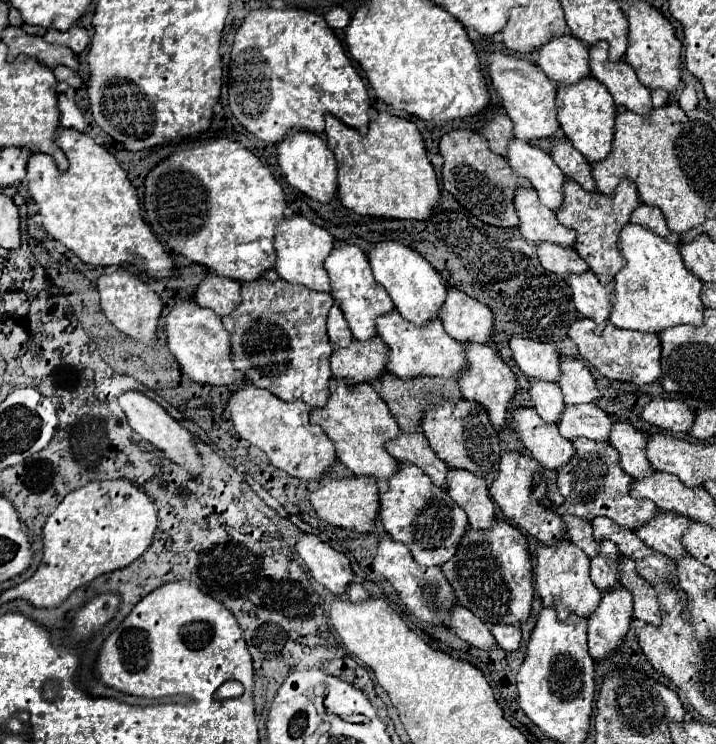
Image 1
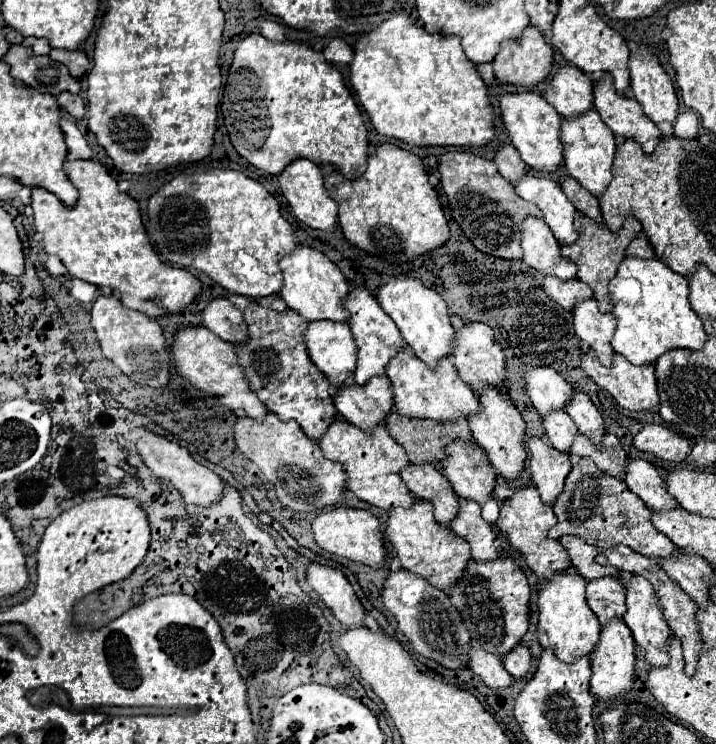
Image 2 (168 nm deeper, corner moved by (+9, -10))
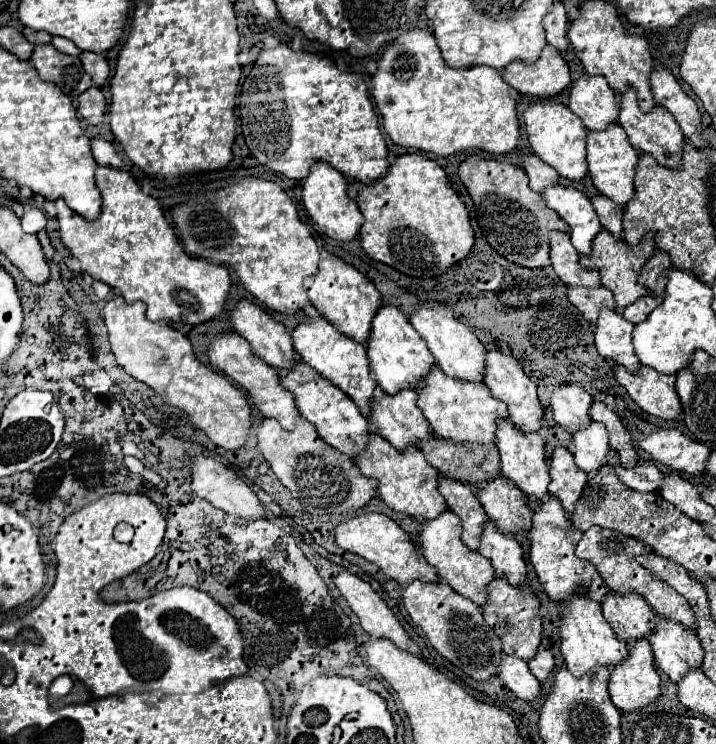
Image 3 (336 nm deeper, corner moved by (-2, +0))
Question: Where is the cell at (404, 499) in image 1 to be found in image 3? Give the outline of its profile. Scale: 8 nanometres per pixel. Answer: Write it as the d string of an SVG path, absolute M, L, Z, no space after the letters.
M443 511L439 517L423 521L419 529L419 545L421 553L427 559L429 565L433 565L439 573L439 577L451 585L459 595L469 597L477 605L483 605L487 599L487 583L495 577L491 561L483 557L481 553L469 549L461 541L461 519L453 511Z

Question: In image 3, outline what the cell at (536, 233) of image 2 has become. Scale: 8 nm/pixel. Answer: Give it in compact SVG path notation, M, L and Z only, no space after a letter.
M563 231L549 233L549 257L551 267L565 285L583 285L583 287L601 285L599 271L587 269L579 263L579 253L571 245L567 233Z

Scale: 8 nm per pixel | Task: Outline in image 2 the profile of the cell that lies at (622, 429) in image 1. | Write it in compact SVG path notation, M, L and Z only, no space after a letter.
M644 459L628 461L624 481L628 489L636 493L654 511L668 511L680 507L678 501L666 491L666 481L662 479L660 471Z

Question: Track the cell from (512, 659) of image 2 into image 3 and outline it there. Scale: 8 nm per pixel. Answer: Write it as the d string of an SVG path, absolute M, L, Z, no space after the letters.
M539 649L539 651L535 653L535 657L529 661L529 669L531 669L531 673L533 673L541 683L547 681L547 677L549 677L553 665L555 665L553 655L551 655L547 649Z

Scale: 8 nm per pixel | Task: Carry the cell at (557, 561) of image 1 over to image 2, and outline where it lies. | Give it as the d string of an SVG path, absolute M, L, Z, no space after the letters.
M574 569L554 575L550 581L546 581L546 585L540 587L538 641L544 649L552 649L554 655L558 655L558 659L564 663L574 663L574 659L592 655L598 643L600 623L596 615L590 611L584 591L586 591L586 581Z

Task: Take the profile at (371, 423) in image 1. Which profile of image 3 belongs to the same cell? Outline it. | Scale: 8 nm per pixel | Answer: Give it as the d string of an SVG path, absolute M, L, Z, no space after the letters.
M369 433L369 443L363 453L353 457L353 463L361 469L363 475L377 479L377 493L379 497L395 511L401 511L411 517L423 517L431 519L437 517L441 511L447 509L445 499L437 491L437 475L439 471L433 469L423 453L409 445L405 449L395 449L387 439L383 439L377 433Z

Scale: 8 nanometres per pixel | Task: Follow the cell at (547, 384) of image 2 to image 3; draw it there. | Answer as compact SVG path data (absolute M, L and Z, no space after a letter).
M563 383L557 385L551 393L549 407L553 409L553 419L565 427L569 433L583 427L589 417L591 395L577 383Z

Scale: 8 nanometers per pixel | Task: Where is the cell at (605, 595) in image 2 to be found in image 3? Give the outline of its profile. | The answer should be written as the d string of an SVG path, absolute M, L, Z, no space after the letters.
M609 591L603 597L603 617L627 643L647 637L655 625L655 613L639 593Z

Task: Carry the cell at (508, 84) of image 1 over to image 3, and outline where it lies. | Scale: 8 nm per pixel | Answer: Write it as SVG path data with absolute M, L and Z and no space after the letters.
M537 99L527 105L523 111L523 123L529 137L531 149L551 165L561 177L579 181L587 173L585 163L585 133L587 129L581 125L581 119L563 103L555 99Z

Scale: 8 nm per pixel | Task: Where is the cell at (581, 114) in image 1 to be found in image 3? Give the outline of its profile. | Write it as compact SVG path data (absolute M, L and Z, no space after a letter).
M619 123L607 125L603 131L587 131L587 165L593 185L599 193L613 199L617 205L625 205L633 195L633 175L639 153L631 147L625 129Z

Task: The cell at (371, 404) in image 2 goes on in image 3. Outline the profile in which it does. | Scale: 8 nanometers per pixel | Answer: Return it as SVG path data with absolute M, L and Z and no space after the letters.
M401 389L395 395L389 393L377 393L369 407L369 423L377 427L377 433L383 435L393 447L407 447L407 445L417 445L417 441L427 439L431 435L431 429L427 425L427 419L423 417L421 409L417 407L417 393L413 389Z

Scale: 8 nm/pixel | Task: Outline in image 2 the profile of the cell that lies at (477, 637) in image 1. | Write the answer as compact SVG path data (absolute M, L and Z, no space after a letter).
M472 647L470 649L470 669L484 681L490 689L508 689L512 685L512 675L502 665L502 659L486 653L484 649Z

